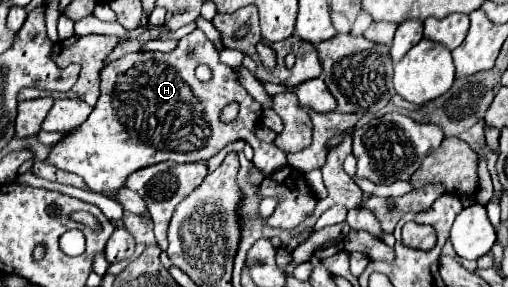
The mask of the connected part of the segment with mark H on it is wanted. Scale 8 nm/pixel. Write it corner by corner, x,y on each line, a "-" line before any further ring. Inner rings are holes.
194,29
190,35
178,41
178,47
170,53
160,51
146,51
146,53
128,53
108,65
102,67
100,73
100,97
98,105
90,113
90,117
76,129
72,129
60,143
50,147
50,153
46,157
48,165
54,165
62,171
70,171
80,175
88,187
96,193
102,191
116,191
124,185
126,177
142,167
160,163
160,161
174,161
174,163
194,163
194,161
206,161
214,157
224,145
244,139
254,149
256,167
264,171
264,175
270,175
272,171
286,165
286,153
278,149
274,143
262,143
254,137
254,127
260,123
262,105
248,95
248,91
238,83
234,71
228,65
222,65
218,61
216,45
204,35
202,29
-
206,63
214,71
214,79
210,83
202,83
196,79
194,69
-
230,103
240,103
240,113
232,123
220,123
218,113
220,109

